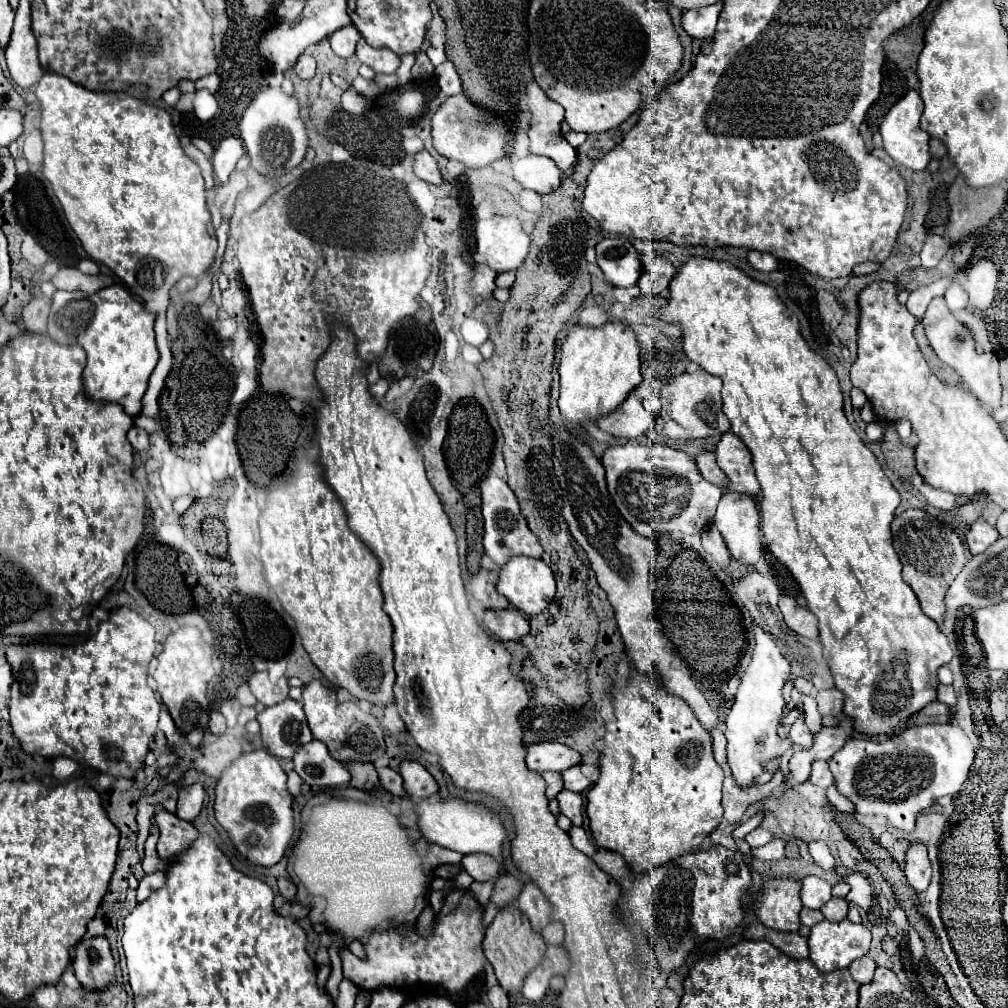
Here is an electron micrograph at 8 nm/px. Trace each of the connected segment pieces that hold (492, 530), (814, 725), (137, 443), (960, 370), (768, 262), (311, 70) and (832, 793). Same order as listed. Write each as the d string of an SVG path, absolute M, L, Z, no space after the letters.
M488 475L482 485L482 515L484 515L484 551L488 557L492 557L498 565L504 565L508 557L512 555L526 555L526 557L542 557L542 545L538 543L536 535L528 529L518 499L508 487L506 481L502 481L496 475Z
M793 688L791 693L792 700L795 703L802 703L806 713L805 723L813 735L819 733L823 727L822 717L818 712L817 704L812 697L803 696L797 689Z
M132 427L130 431L128 431L128 441L130 441L130 445L138 451L138 453L144 453L144 451L148 451L148 447L150 447L150 441L148 441L148 433L144 431L144 429L140 429L140 427Z
M934 297L932 303L928 305L928 313L924 315L924 327L926 327L926 335L928 341L932 345L932 349L936 351L936 355L950 365L962 379L962 383L980 399L980 403L984 403L988 409L1000 409L1000 399L1002 399L1002 385L1000 385L1000 375L998 375L998 363L1000 359L992 353L992 355L978 355L974 349L974 341L968 333L968 329L956 321L956 317L948 311L944 297Z
M750 251L748 261L760 269L760 271L774 271L776 269L776 259L770 253L760 253L760 251Z
M306 51L304 55L300 55L300 59L294 65L294 71L302 77L302 79L310 79L316 73L316 59Z
M828 787L826 789L826 801L836 809L836 811L842 811L842 813L854 813L854 805L846 799L846 797L842 797L838 791L836 791L836 787Z

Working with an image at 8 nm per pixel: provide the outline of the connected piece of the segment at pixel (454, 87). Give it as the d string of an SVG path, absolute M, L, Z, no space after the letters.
M444 61L442 65L438 65L434 69L434 77L436 77L442 93L446 93L446 95L462 93L462 83L460 83L460 77L458 77L452 61Z

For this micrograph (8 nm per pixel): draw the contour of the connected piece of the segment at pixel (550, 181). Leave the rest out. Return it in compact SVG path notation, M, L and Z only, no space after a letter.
M528 155L514 161L514 179L536 193L550 193L560 187L562 173L552 159Z

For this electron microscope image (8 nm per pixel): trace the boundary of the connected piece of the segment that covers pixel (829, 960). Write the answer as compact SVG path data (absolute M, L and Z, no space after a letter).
M848 919L840 923L820 921L810 929L808 937L810 961L822 973L848 967L854 959L860 959L868 953L870 931L864 925L856 925Z

